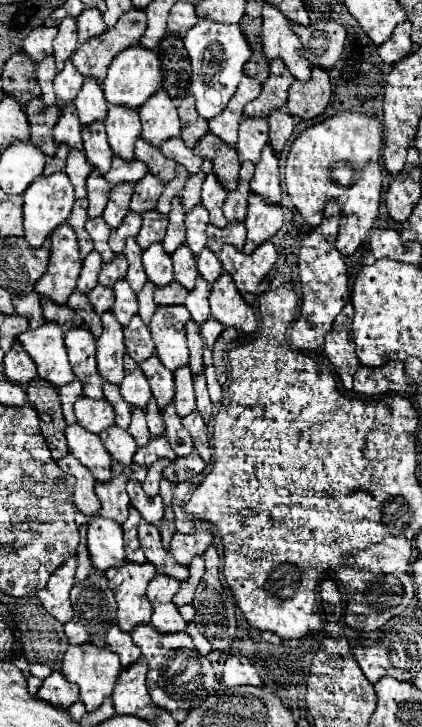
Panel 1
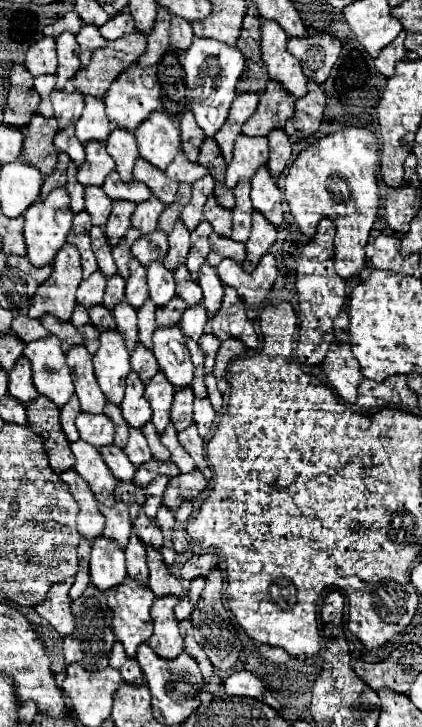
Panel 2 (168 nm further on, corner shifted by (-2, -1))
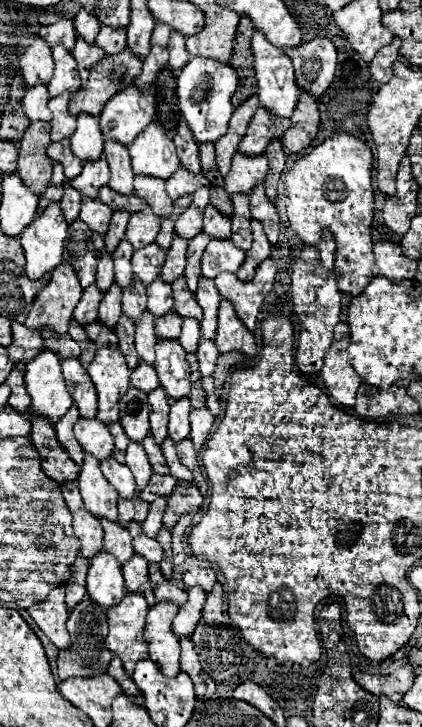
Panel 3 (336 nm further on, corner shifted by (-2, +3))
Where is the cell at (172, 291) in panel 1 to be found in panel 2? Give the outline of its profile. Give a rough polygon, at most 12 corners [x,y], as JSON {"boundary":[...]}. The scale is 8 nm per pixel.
{"boundary":[[174,297],[164,309],[156,309],[158,327],[178,325],[184,301]]}

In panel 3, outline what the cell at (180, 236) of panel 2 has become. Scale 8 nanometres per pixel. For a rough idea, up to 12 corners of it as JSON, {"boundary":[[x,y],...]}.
{"boundary":[[174,235],[162,267],[162,279],[172,283],[184,273],[184,237]]}

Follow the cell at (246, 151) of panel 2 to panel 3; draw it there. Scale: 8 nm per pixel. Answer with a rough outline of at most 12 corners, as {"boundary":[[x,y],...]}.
{"boundary":[[236,153],[224,177],[228,193],[250,193],[266,177],[266,155]]}

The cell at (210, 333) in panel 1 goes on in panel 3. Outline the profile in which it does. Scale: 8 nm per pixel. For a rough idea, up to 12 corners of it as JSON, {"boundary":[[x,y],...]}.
{"boundary":[[200,341],[196,351],[200,375],[212,375],[218,349],[214,341]]}

